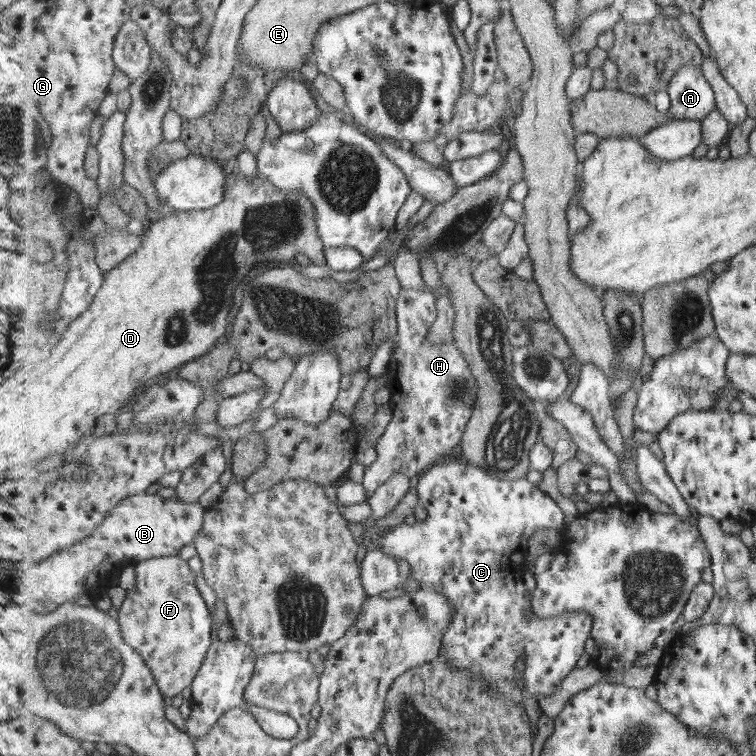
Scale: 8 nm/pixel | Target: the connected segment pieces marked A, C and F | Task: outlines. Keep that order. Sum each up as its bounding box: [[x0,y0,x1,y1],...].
[[666,65,717,122],[379,455,593,706],[118,556,211,696]]

